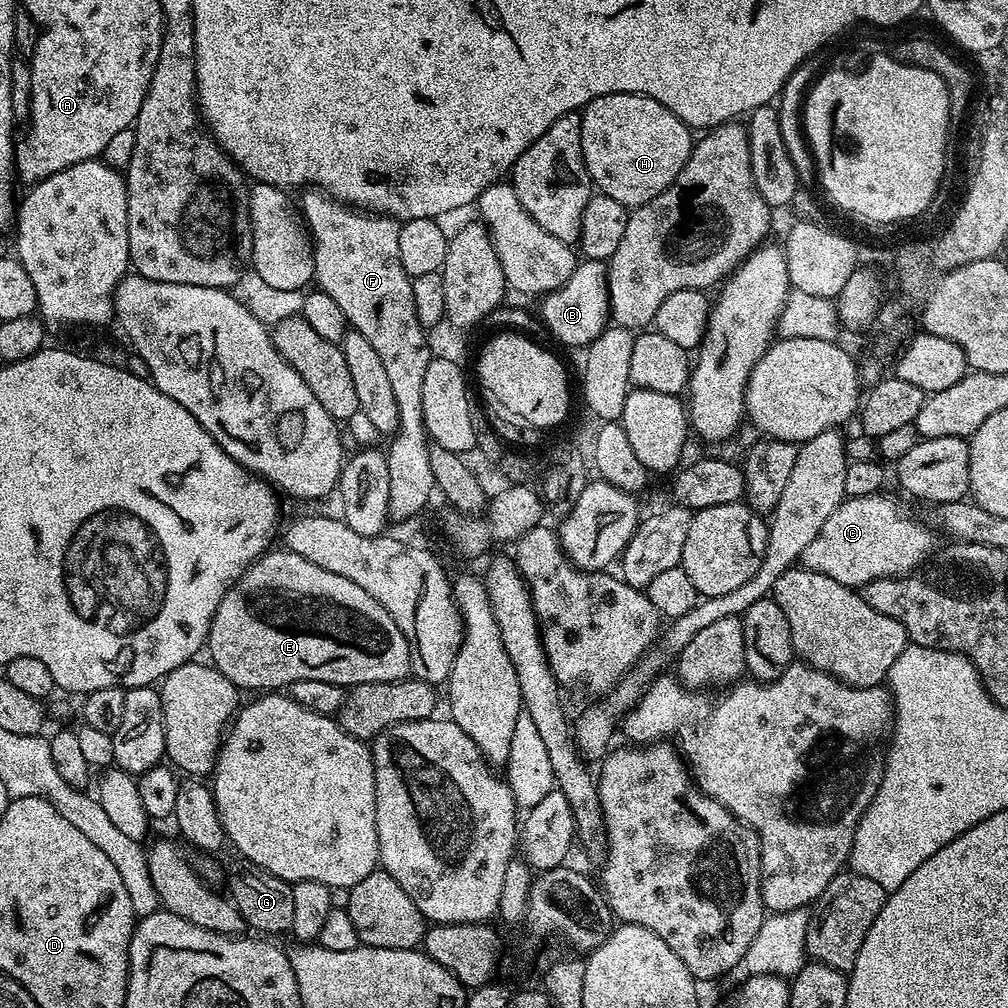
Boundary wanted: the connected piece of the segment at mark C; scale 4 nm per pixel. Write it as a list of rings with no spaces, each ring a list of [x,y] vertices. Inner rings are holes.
[[[884,495],[843,499],[823,523],[814,540],[802,550],[799,563],[812,572],[834,578],[834,582],[842,582],[842,586],[857,590],[876,580],[913,575],[937,547],[932,537],[933,529],[907,516],[903,506],[894,497]]]

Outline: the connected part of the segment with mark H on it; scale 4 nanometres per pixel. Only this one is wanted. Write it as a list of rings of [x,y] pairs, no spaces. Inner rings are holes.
[[[633,92],[594,98],[580,112],[582,154],[593,185],[631,210],[650,202],[678,178],[694,147],[694,132],[662,102]]]

